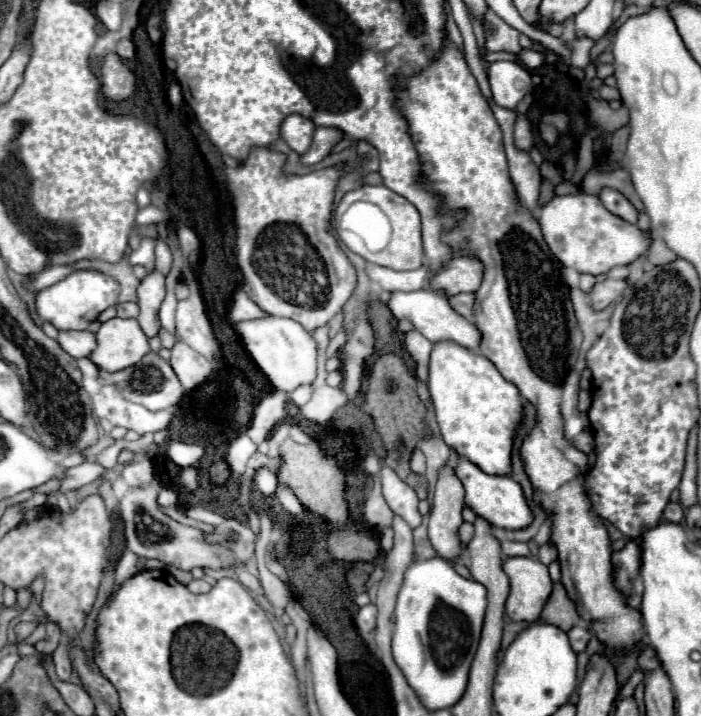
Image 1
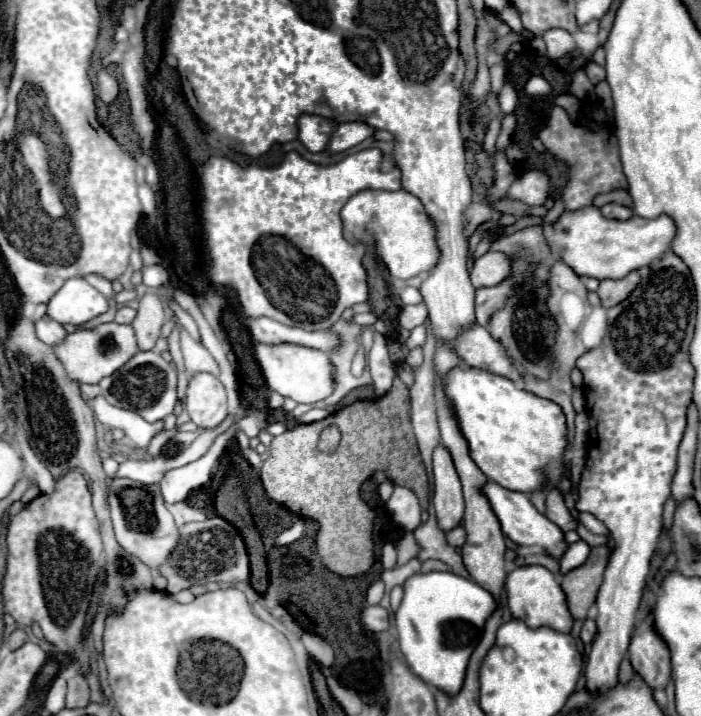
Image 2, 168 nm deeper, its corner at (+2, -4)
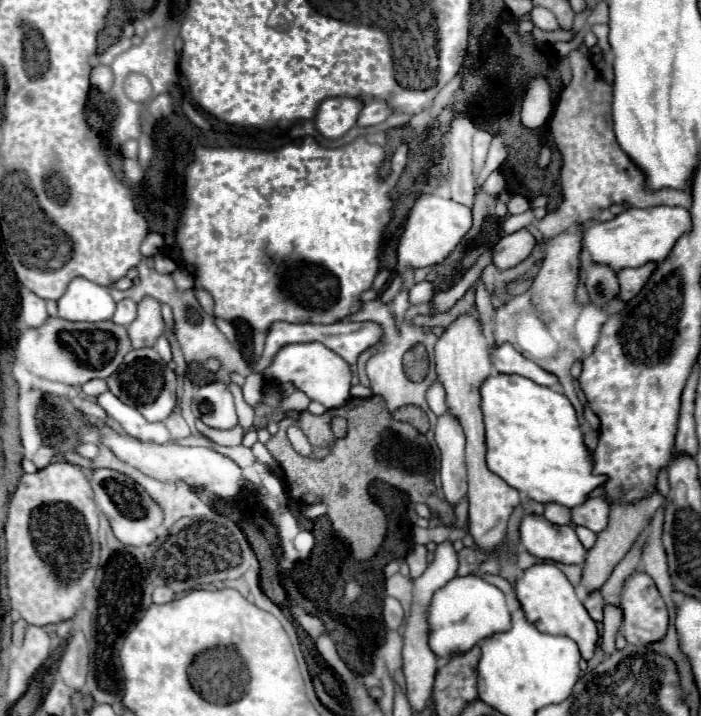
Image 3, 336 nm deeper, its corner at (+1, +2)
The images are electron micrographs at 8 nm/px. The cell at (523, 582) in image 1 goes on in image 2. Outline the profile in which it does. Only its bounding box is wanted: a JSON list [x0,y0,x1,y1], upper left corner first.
[506,566,572,632]

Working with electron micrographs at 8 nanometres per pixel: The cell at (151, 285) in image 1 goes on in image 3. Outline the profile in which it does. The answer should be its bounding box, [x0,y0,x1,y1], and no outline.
[127,298,165,348]

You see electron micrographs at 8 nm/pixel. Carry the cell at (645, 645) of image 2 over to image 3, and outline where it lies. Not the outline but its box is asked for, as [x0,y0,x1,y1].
[621,570,669,644]

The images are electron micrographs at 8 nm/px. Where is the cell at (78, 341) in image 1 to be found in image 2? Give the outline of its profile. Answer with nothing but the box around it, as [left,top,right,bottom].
[36,316,68,346]

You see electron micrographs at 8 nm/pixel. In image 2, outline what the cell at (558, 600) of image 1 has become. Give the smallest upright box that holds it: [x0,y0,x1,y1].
[560,546,610,620]

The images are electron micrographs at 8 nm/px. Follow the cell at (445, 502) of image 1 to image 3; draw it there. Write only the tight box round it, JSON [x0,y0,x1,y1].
[435,414,467,504]

